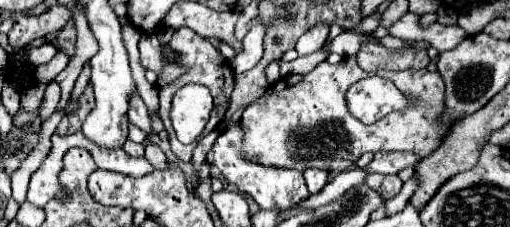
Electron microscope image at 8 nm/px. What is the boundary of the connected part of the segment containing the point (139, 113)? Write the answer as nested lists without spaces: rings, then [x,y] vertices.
[[[136,93],[132,95],[132,101],[130,101],[130,111],[128,111],[128,117],[130,117],[130,123],[140,127],[146,135],[152,133],[152,123],[150,123],[150,115],[148,115],[148,109],[142,101],[142,97]]]

